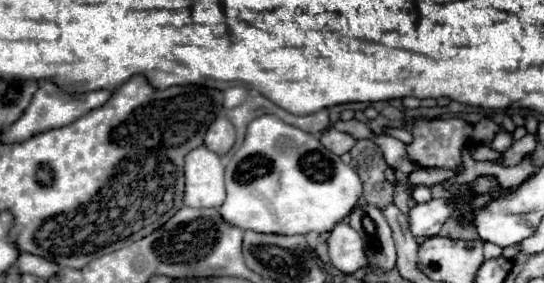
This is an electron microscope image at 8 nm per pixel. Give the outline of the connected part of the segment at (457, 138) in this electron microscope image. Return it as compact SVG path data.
M418 117L410 129L414 141L406 145L408 159L424 169L450 169L458 171L462 167L462 151L470 145L490 145L494 135L500 133L500 125L496 125L492 119L480 119L478 123L468 123L460 117L452 119L424 119Z

